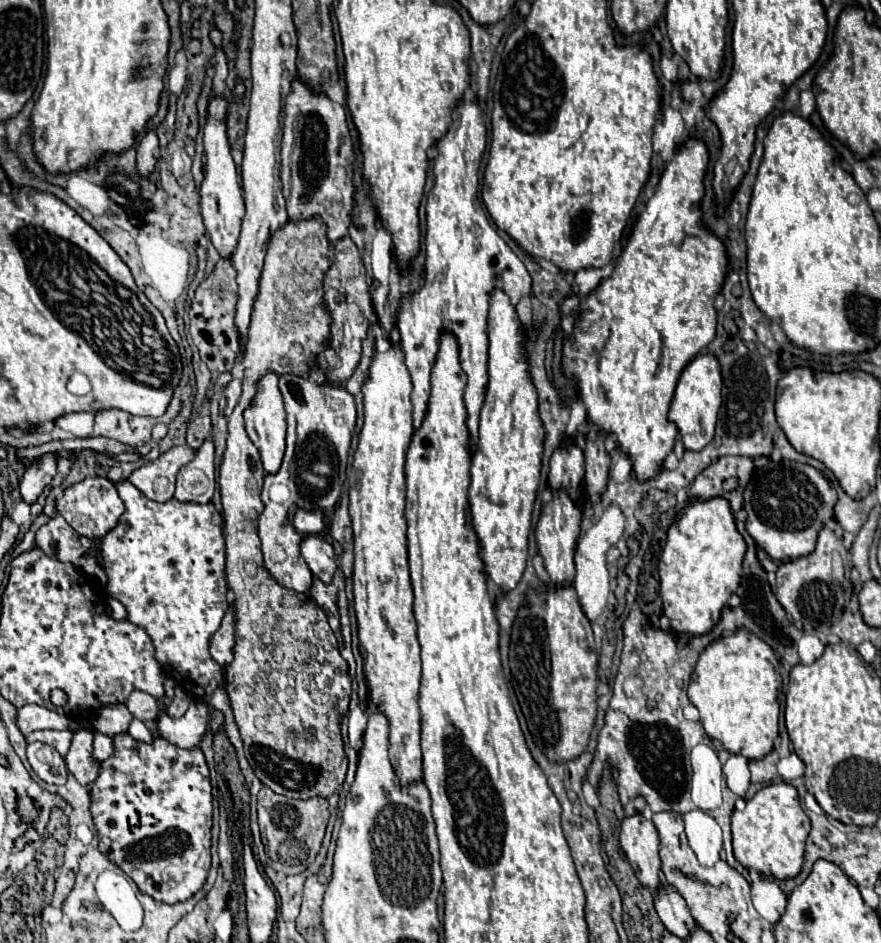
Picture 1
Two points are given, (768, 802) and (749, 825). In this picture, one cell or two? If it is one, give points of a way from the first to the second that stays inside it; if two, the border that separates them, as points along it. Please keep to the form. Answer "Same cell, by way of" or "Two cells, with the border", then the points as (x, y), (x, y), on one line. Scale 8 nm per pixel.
Same cell, by way of (774, 811), (773, 836), (760, 838)

